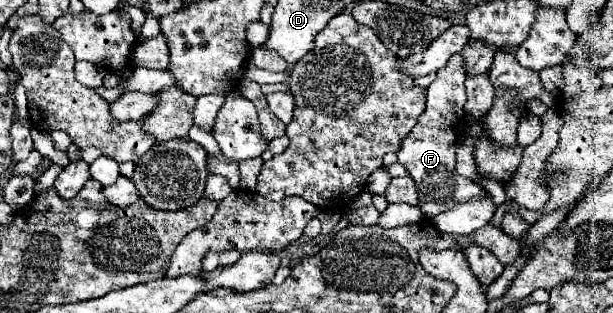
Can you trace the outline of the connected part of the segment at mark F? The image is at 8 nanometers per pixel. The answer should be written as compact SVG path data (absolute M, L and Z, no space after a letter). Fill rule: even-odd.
M461 53L453 55L449 63L437 71L435 81L427 87L427 109L419 117L419 123L413 127L409 137L401 143L399 161L405 165L409 175L417 185L419 207L425 217L435 217L449 209L449 199L453 203L463 203L471 197L489 197L489 193L475 181L461 177L455 171L455 145L459 137L459 129L463 125L463 105L465 105L465 59Z

